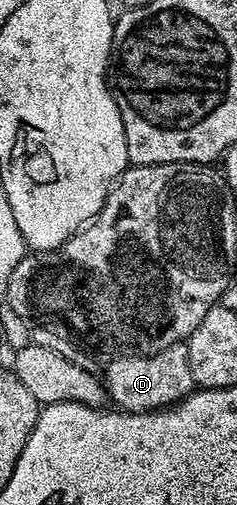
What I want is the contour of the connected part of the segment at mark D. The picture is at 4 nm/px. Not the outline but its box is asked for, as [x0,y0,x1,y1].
[104,343,195,412]

